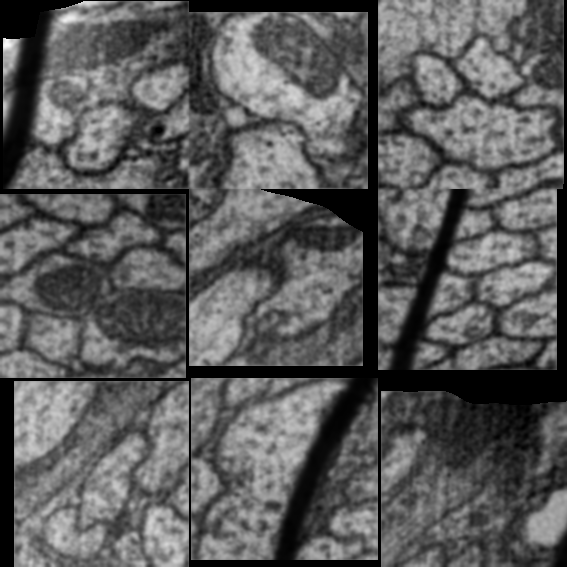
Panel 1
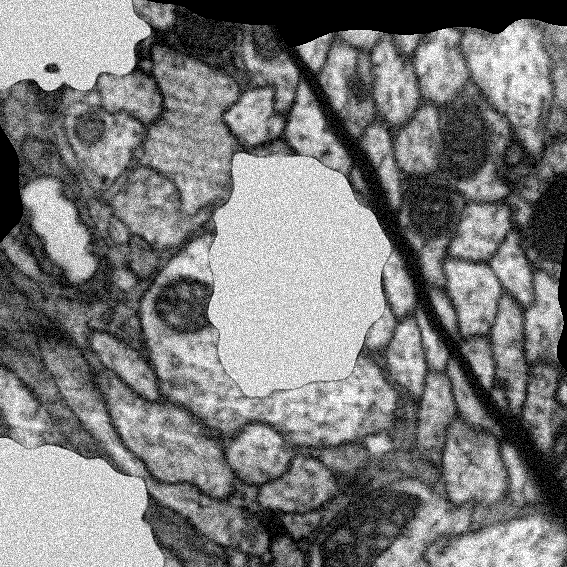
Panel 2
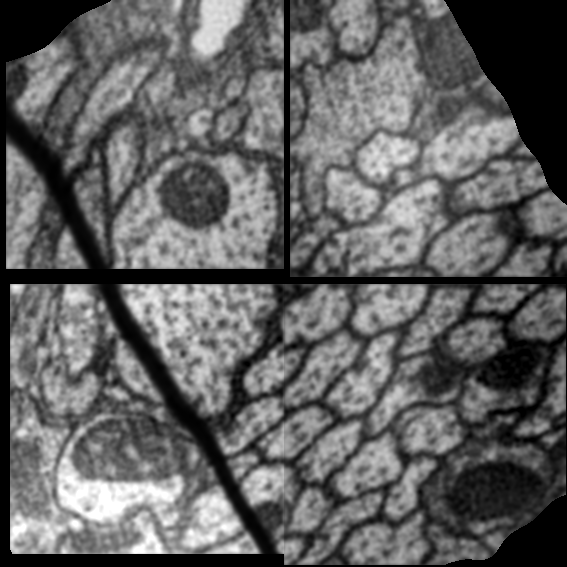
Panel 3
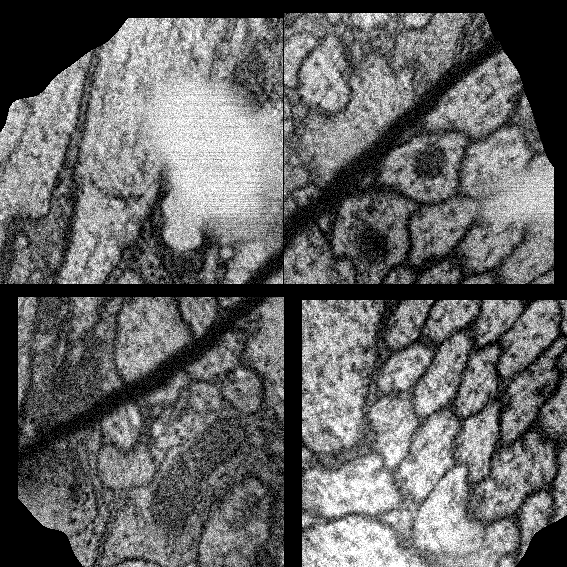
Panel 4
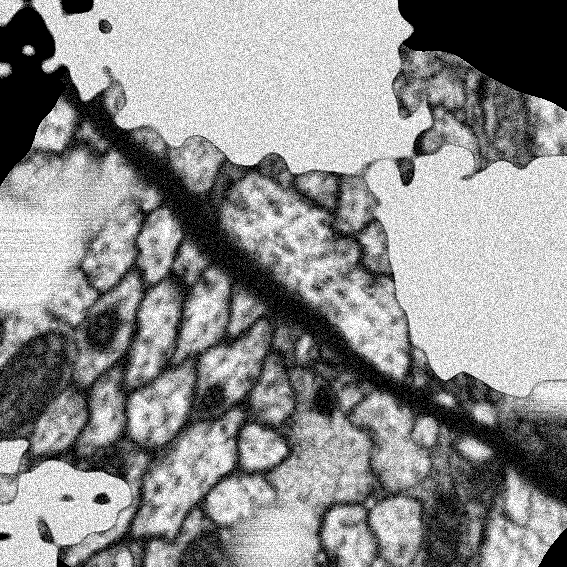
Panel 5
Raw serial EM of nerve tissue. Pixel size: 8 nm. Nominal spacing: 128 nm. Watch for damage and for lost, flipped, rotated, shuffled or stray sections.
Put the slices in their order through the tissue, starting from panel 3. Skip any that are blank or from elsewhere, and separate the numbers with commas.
3, 2, 1, 5, 4

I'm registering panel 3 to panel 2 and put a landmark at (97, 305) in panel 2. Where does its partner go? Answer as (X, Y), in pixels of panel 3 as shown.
(158, 128)

